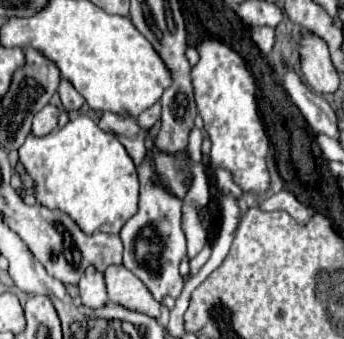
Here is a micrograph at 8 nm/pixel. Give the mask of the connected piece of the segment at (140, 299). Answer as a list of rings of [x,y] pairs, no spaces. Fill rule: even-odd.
[[[110,266],[104,272],[108,298],[128,310],[142,312],[150,318],[160,318],[160,304],[150,296],[150,290],[124,266]]]

